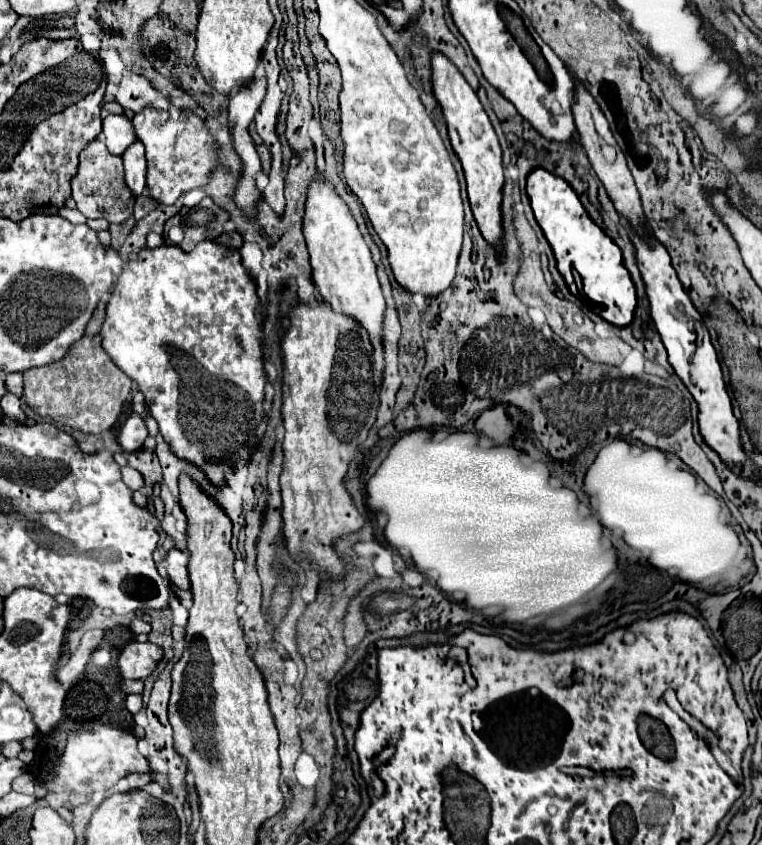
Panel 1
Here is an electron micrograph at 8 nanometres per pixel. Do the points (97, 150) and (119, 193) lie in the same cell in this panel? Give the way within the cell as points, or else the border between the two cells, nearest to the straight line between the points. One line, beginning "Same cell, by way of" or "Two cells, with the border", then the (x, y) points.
Same cell, by way of (112, 171)

